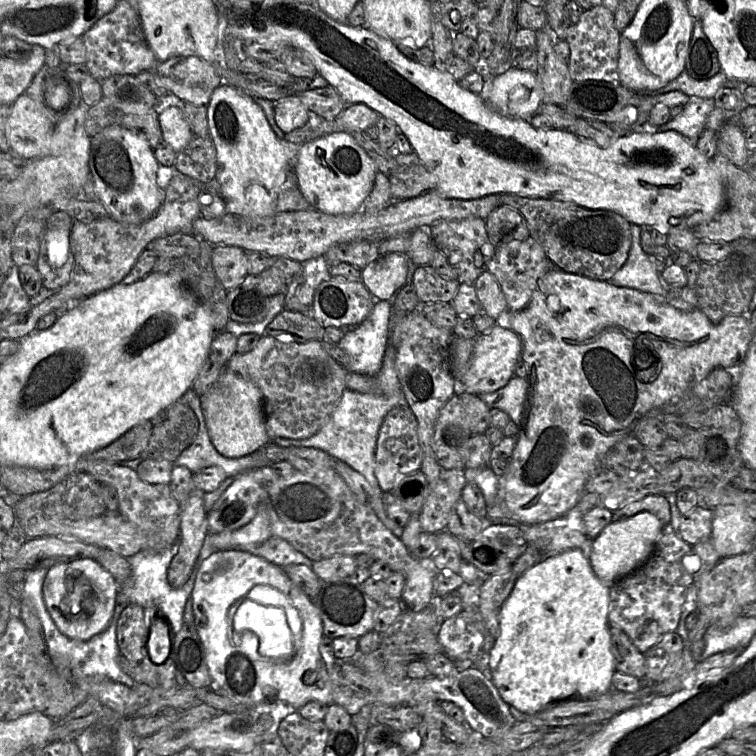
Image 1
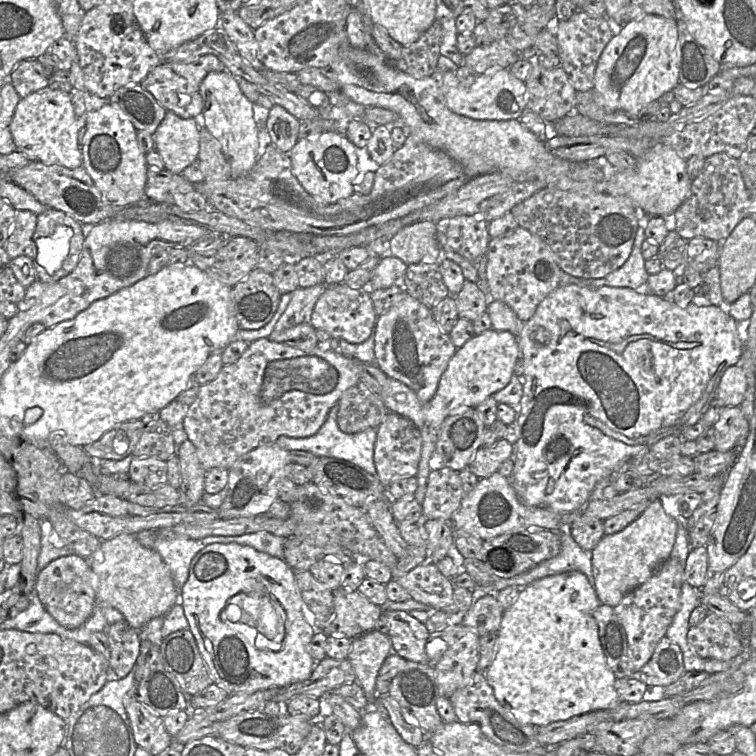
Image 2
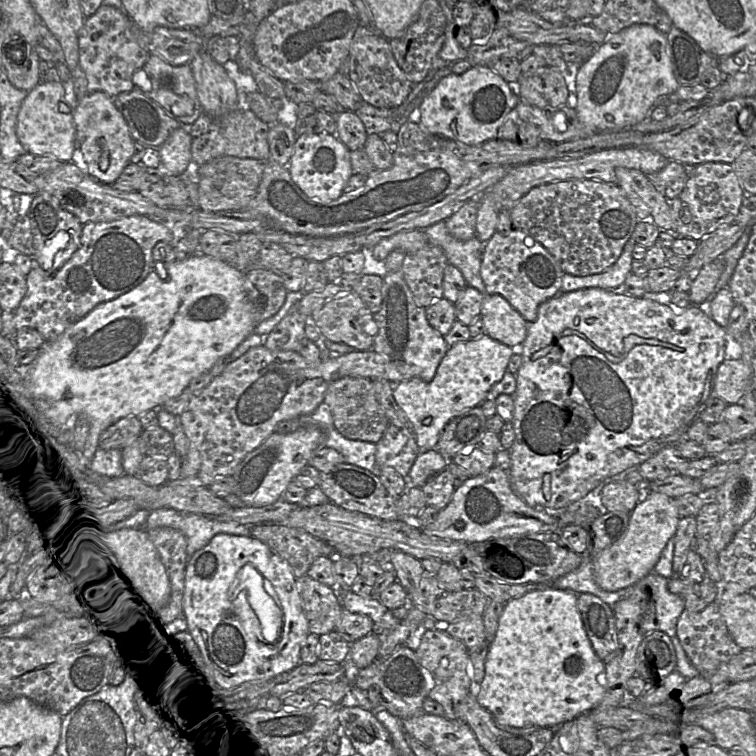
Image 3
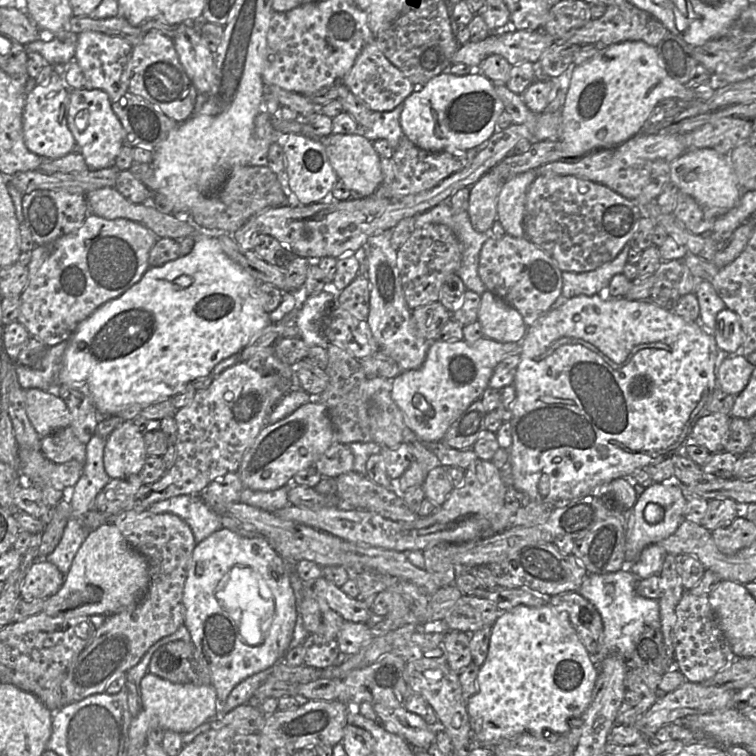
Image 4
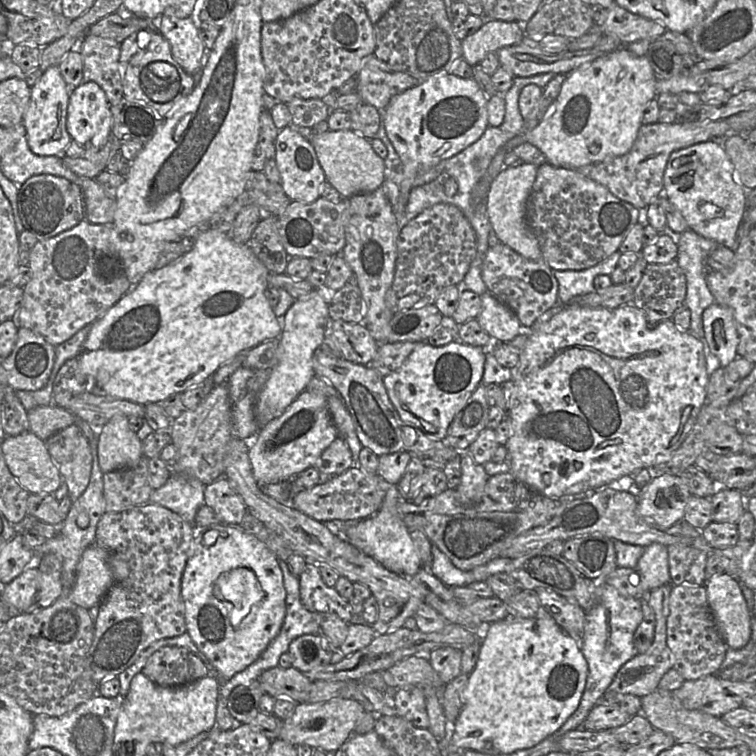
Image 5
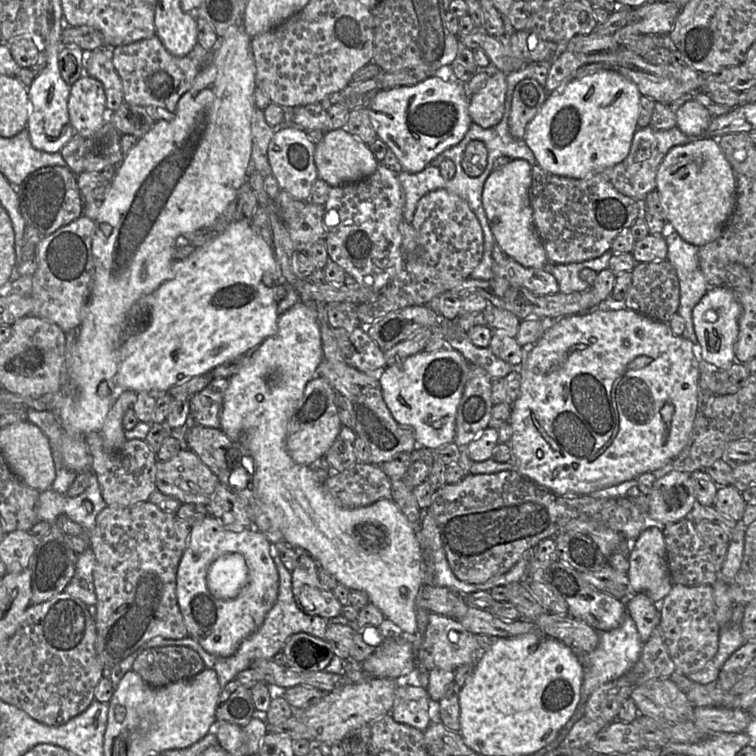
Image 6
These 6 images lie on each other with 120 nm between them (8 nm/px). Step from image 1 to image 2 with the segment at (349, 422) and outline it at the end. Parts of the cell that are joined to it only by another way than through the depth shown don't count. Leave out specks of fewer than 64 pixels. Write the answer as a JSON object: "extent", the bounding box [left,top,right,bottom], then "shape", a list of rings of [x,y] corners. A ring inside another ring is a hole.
{"extent":[275,405,378,476],"shape":[[[334,405],[323,426],[319,431],[306,438],[290,438],[286,436],[280,437],[275,444],[280,448],[289,451],[307,451],[313,453],[317,457],[333,457],[351,462],[371,475],[376,476],[374,462],[374,447],[377,438],[378,428],[369,428],[361,432],[349,434],[340,430],[337,422],[339,405]]]}

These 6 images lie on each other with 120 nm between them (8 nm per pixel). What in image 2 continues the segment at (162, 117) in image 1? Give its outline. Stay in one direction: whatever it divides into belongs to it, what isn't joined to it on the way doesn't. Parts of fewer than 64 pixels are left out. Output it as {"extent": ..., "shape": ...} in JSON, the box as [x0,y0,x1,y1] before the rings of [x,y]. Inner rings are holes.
{"extent":[153,111,200,174],"shape":[[[168,111],[153,134],[155,148],[166,170],[181,174],[198,159],[200,151],[199,119],[182,118]]]}

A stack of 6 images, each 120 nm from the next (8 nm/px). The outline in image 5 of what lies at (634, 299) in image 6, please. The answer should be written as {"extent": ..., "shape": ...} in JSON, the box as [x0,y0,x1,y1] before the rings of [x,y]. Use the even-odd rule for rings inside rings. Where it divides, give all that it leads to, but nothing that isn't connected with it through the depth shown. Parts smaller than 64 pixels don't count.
{"extent":[632,264,686,321],"shape":[[[648,264],[637,287],[632,304],[642,310],[648,321],[672,319],[686,297],[686,277],[679,264]]]}

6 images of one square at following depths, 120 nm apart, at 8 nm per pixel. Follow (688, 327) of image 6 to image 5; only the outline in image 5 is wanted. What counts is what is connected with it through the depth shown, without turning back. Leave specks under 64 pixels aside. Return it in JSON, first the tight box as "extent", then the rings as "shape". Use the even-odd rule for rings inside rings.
{"extent":[675,229,720,347],"shape":[[[691,229],[675,235],[678,253],[676,262],[686,277],[685,305],[691,311],[690,332],[708,347],[702,322],[703,311],[715,303],[715,298],[708,288],[706,276],[709,271],[706,260],[720,245],[706,239]]]}

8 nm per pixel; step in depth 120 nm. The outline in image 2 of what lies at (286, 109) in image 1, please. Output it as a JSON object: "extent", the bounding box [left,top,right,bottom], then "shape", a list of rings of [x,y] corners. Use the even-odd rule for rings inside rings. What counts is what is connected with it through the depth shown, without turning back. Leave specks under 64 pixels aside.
{"extent":[266,105,300,153],"shape":[[[272,105],[266,128],[271,143],[281,152],[289,153],[299,140],[300,120],[280,105]]]}

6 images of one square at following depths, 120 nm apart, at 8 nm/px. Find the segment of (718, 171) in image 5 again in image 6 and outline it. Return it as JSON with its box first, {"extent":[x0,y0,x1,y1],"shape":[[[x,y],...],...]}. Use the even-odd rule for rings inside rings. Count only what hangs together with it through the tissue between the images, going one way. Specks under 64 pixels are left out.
{"extent":[656,136,736,246],"shape":[[[703,136],[671,148],[656,174],[666,223],[695,246],[718,239],[736,207],[736,174],[715,138]]]}

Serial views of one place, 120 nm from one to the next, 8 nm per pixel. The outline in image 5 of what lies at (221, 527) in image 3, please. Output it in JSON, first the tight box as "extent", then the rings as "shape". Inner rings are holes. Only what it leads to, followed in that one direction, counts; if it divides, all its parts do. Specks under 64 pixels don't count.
{"extent":[148,473,205,526],"shape":[[[172,473],[165,485],[153,489],[148,503],[165,507],[194,526],[196,513],[205,504],[205,486],[193,476]]]}

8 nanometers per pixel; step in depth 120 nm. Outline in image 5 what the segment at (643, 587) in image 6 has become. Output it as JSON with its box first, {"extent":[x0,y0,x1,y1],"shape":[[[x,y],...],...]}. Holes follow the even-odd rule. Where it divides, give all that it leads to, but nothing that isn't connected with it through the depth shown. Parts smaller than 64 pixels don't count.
{"extent":[636,543,671,593],"shape":[[[652,543],[644,548],[636,570],[644,583],[644,589],[649,593],[662,585],[671,583],[668,548],[660,543]]]}

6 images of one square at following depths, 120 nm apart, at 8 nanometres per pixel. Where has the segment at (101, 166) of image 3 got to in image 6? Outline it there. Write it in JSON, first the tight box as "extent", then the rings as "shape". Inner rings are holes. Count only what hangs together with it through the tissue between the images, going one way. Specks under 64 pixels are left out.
{"extent":[68,74,108,139],"shape":[[[87,74],[74,82],[70,86],[68,114],[75,133],[85,139],[100,129],[108,119],[102,83]]]}

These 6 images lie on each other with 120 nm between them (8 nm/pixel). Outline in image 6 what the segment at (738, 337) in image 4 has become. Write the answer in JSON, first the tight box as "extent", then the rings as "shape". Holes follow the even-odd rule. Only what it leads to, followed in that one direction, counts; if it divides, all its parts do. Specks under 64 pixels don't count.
{"extent":[692,286,741,370],"shape":[[[726,286],[710,287],[692,310],[694,330],[701,345],[702,358],[720,370],[729,368],[735,362],[740,315],[741,305],[735,292]]]}

